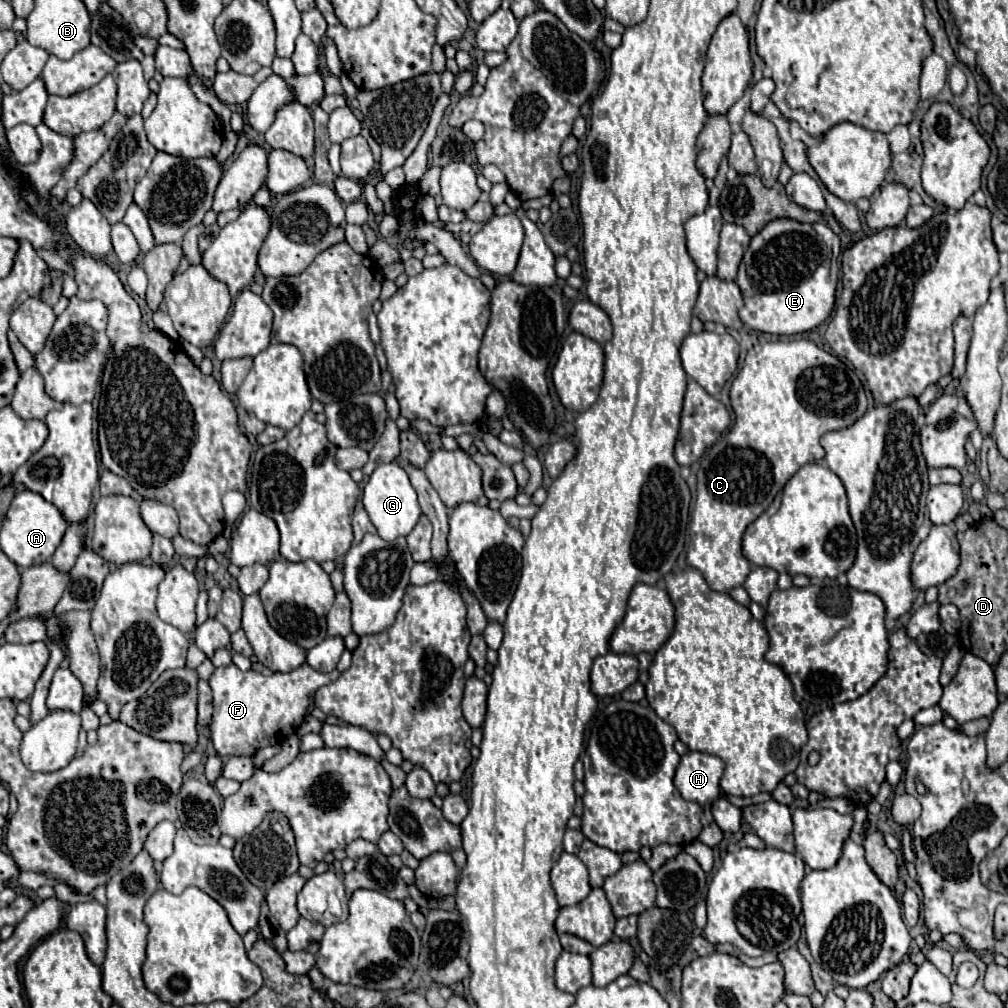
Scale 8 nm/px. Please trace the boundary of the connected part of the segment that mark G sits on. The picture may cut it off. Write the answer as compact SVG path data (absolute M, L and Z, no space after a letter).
M389 462L389 464L379 464L373 474L369 476L365 488L363 488L363 506L373 522L373 526L377 528L379 536L383 540L397 540L399 536L407 536L413 526L419 520L421 508L417 502L417 492L411 486L405 470L397 464L397 462Z

